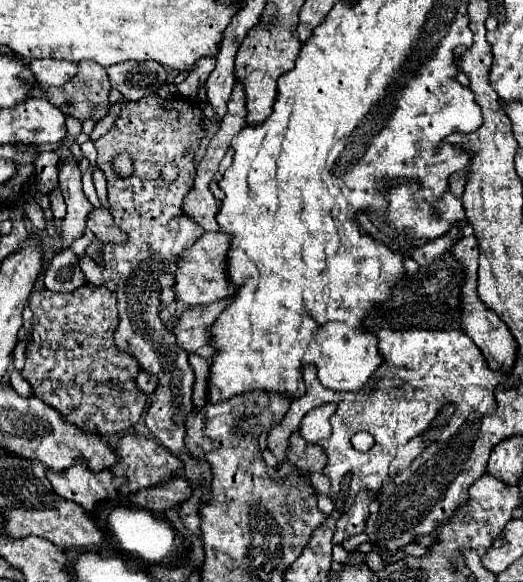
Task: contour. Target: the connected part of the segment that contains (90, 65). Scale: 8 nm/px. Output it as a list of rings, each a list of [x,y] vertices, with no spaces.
[[[92,60],[78,62],[78,74],[60,88],[48,88],[46,98],[78,120],[102,120],[108,114],[108,94],[112,86],[106,70]]]

